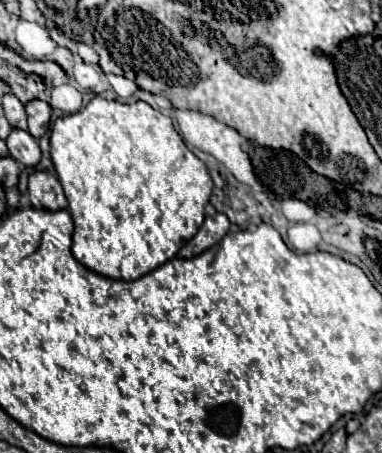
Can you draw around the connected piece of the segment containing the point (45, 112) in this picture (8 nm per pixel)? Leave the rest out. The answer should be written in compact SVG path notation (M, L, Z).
M31 100L25 104L27 116L29 116L29 134L33 138L41 138L49 130L49 118L51 118L51 106L43 100Z

